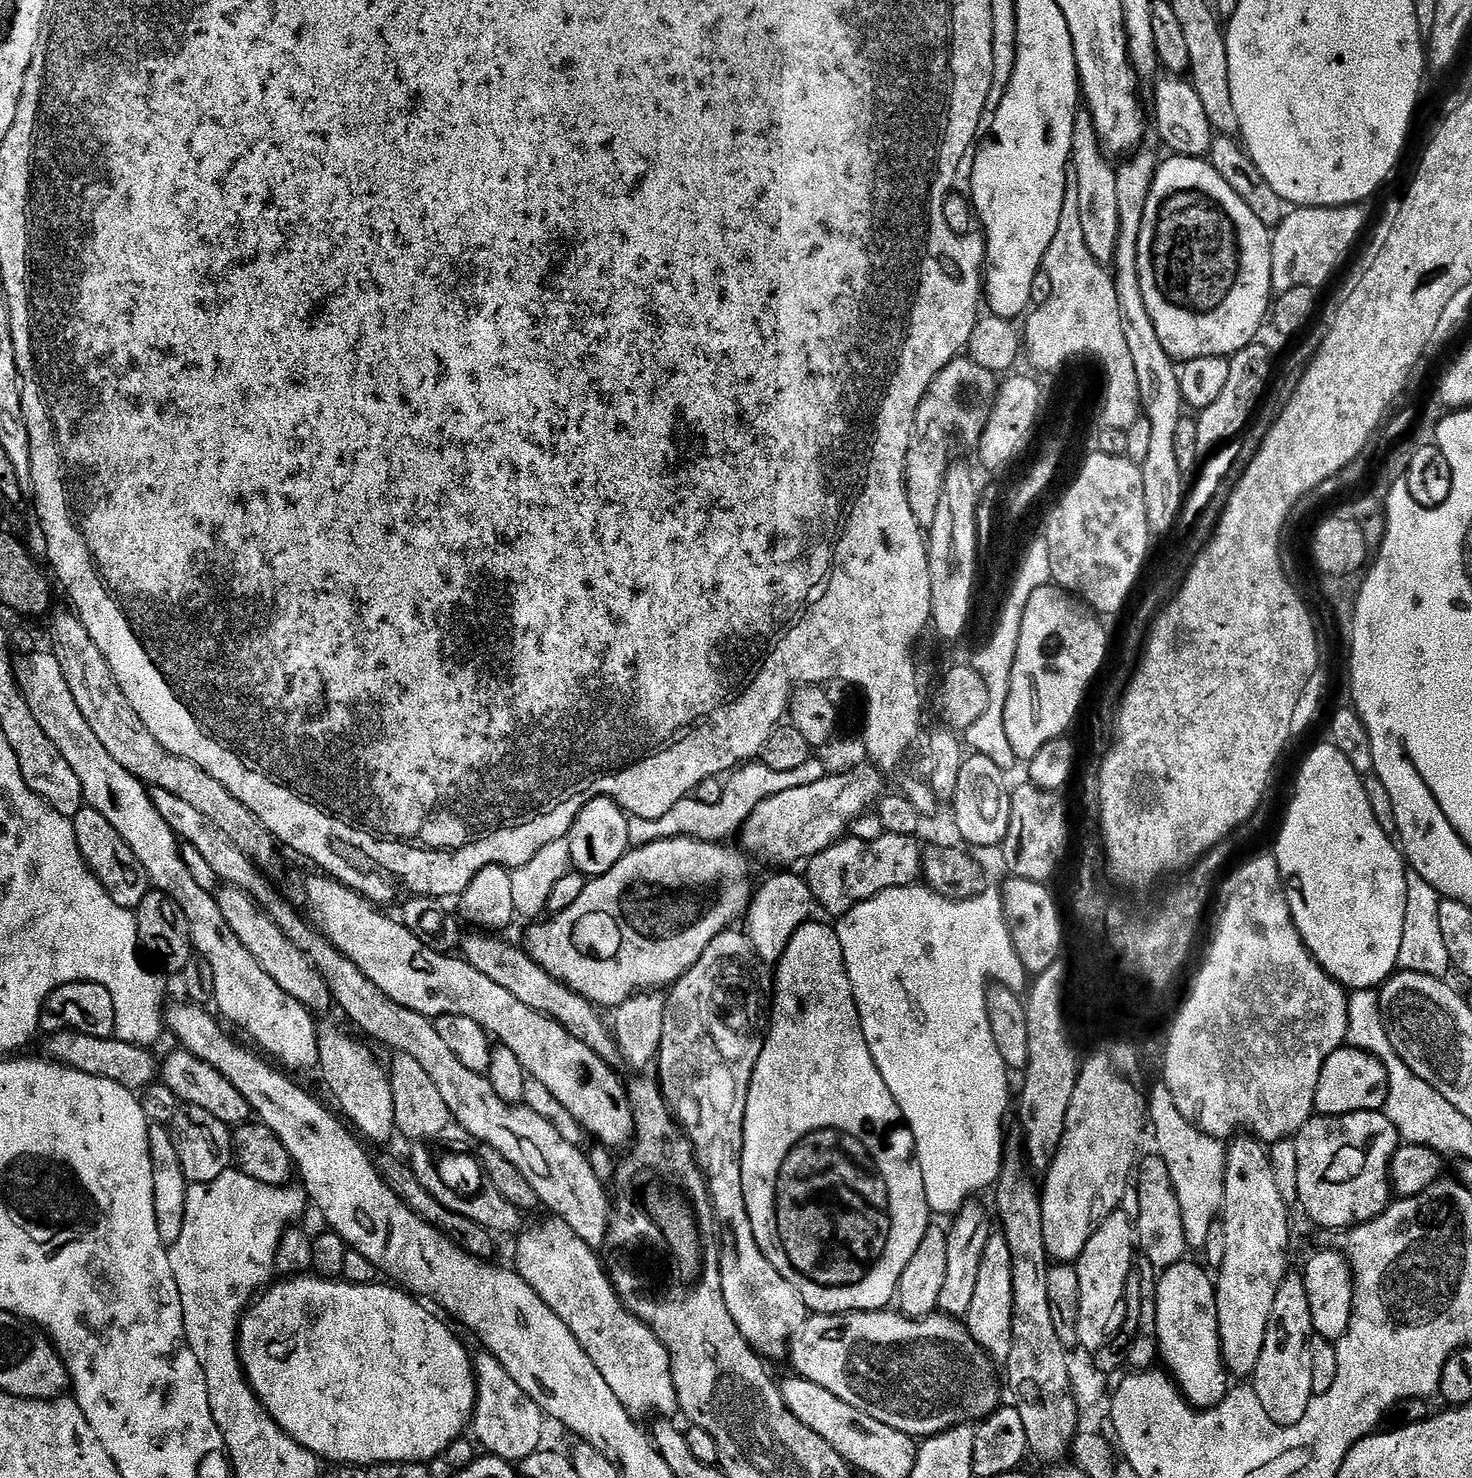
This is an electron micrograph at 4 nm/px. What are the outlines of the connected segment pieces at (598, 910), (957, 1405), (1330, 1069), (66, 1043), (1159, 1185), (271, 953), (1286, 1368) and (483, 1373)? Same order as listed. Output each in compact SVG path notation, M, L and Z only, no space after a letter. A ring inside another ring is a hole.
M675 836L672 840L655 840L649 844L641 844L625 852L624 857L610 869L606 874L589 879L585 883L582 894L578 894L574 906L566 910L555 913L545 924L536 924L524 936L522 941L529 958L541 968L546 969L550 975L556 977L561 984L567 984L572 991L578 993L594 1005L601 1009L609 1008L615 1010L622 1002L626 1002L630 997L635 996L641 990L664 990L681 980L688 971L702 958L706 946L718 938L718 934L729 931L736 919L743 917L752 904L754 895L754 883L752 884L752 864L753 857L747 852L736 848L724 848L723 843L710 840L696 840L692 836Z
M881 1310L879 1312L842 1312L838 1316L825 1316L823 1314L809 1315L803 1328L792 1337L790 1341L790 1360L795 1375L803 1380L814 1382L822 1386L822 1390L830 1390L834 1398L842 1398L854 1410L862 1410L862 1414L870 1414L870 1418L878 1418L886 1426L894 1430L904 1432L913 1438L927 1438L936 1436L940 1432L945 1432L948 1428L954 1428L957 1424L966 1424L969 1422L979 1422L988 1417L990 1413L995 1412L1001 1407L1000 1392L1002 1396L1002 1384L996 1381L996 1376L992 1373L994 1367L993 1361L976 1344L971 1334L968 1333L967 1323L961 1322L957 1317L946 1316L943 1314L933 1314L931 1316L911 1317L901 1314L896 1310Z
M1355 1046L1334 1050L1318 1074L1316 1112L1322 1116L1345 1116L1351 1112L1379 1112L1388 1103L1388 1067L1383 1060Z
M54 1032L47 1037L47 1055L53 1061L67 1067L76 1068L86 1074L94 1074L98 1078L110 1078L130 1091L139 1093L152 1079L158 1076L158 1060L151 1056L147 1047L130 1042L122 1042L115 1038L103 1040L87 1036L81 1032Z
M1153 1158L1143 1164L1144 1161L1139 1165L1138 1179L1134 1184L1134 1196L1136 1192L1134 1236L1138 1241L1139 1251L1140 1248L1144 1251L1145 1258L1156 1267L1156 1270L1163 1270L1185 1259L1184 1252L1186 1253L1188 1243L1182 1230L1178 1198L1170 1182L1170 1170L1166 1170L1164 1161L1159 1158Z
M224 886L215 893L215 898L218 910L222 910L222 918L226 918L226 926L230 926L238 942L242 942L242 946L250 950L258 966L262 966L264 973L287 996L297 1000L313 1014L333 1011L334 1001L320 971L312 965L310 958L306 958L306 954L302 954L302 950L298 950L298 946L294 946L294 942L290 942L290 938L286 938L286 934L282 934L280 927L251 896L241 888Z
M1289 1274L1278 1286L1278 1298L1274 1298L1274 1312L1266 1330L1266 1342L1262 1346L1262 1358L1254 1373L1254 1387L1258 1402L1262 1402L1264 1415L1270 1417L1278 1426L1302 1422L1309 1402L1311 1390L1311 1340L1313 1335L1312 1319L1308 1311L1310 1302L1306 1298L1303 1275Z
M480 1350L474 1356L474 1375L476 1378L476 1407L472 1410L470 1421L470 1432L476 1435L478 1443L484 1447L483 1451L489 1456L497 1456L499 1460L509 1462L519 1462L525 1460L528 1456L533 1456L535 1452L541 1451L544 1440L544 1424L546 1417L544 1412L536 1405L530 1397L506 1374L502 1362L498 1362L486 1350Z

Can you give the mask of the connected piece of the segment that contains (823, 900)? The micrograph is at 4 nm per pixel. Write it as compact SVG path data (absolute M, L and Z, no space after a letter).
M880 834L877 840L845 838L831 844L807 861L806 879L813 901L833 918L844 916L851 908L891 888L907 888L921 879L922 844L916 836Z

